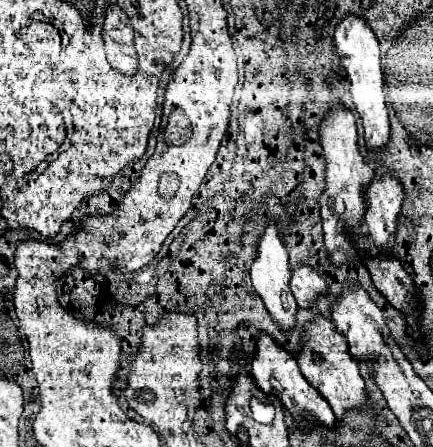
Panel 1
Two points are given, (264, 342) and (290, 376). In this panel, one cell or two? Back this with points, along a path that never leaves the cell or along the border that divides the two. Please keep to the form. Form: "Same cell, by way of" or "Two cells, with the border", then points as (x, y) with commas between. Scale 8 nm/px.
Same cell, by way of (266, 353), (278, 360)

